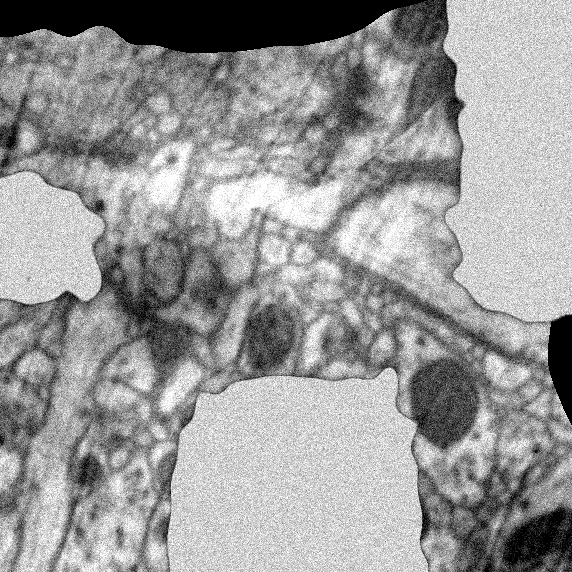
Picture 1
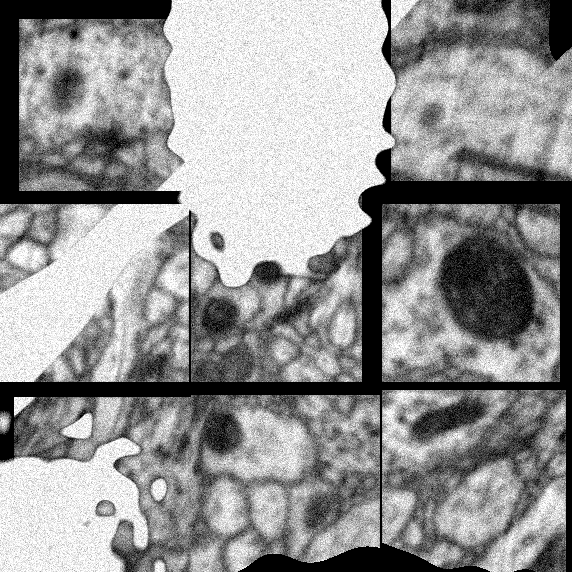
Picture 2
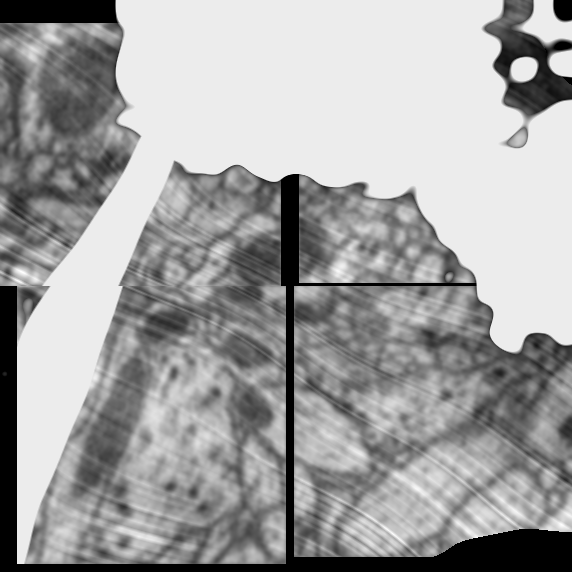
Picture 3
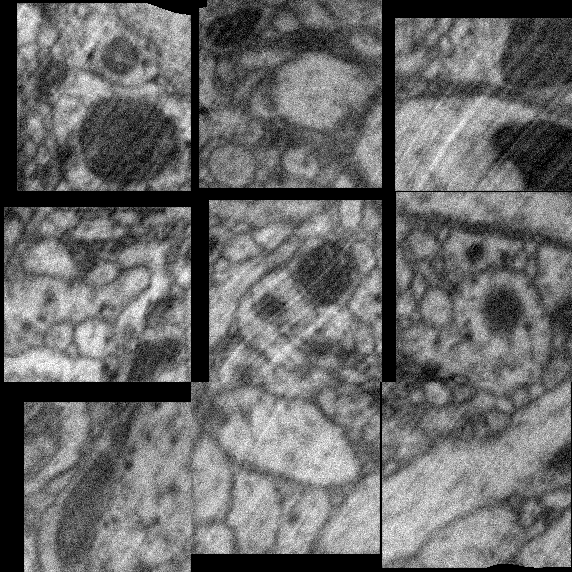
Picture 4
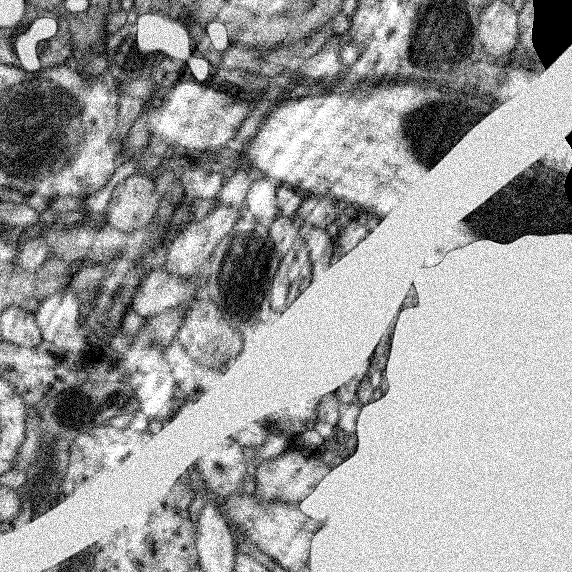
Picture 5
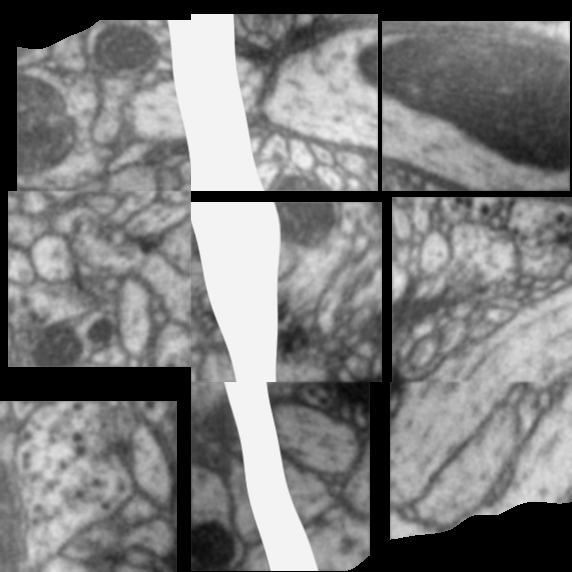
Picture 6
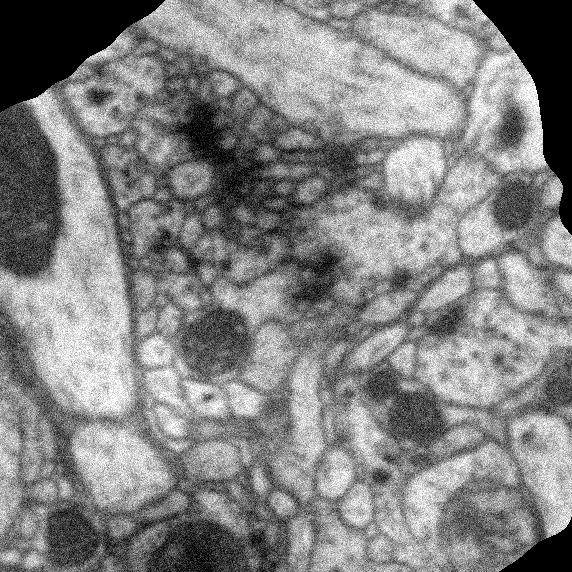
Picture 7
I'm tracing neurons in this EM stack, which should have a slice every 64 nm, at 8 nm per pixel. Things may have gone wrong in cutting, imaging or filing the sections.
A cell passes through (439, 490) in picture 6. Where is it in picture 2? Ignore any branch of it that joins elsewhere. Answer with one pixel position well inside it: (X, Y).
(483, 503)

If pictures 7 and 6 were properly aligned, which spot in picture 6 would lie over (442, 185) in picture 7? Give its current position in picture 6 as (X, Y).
(307, 462)

